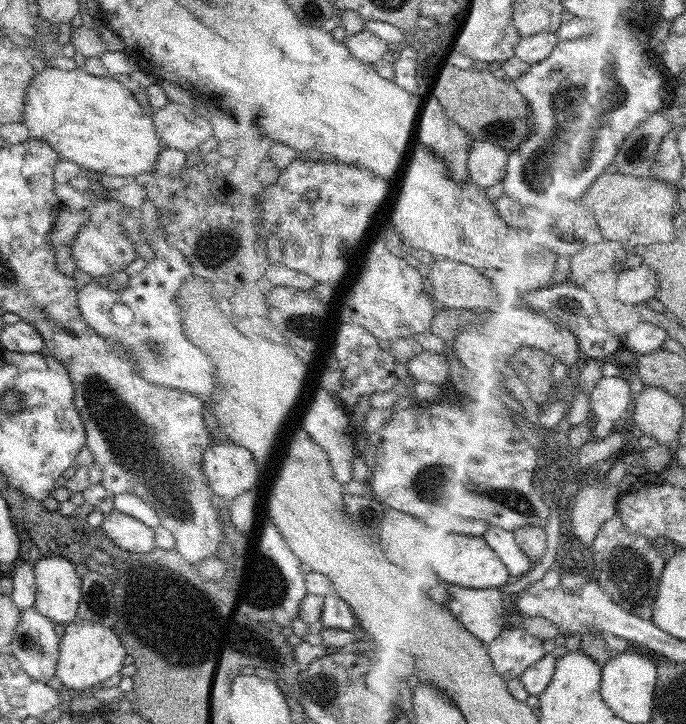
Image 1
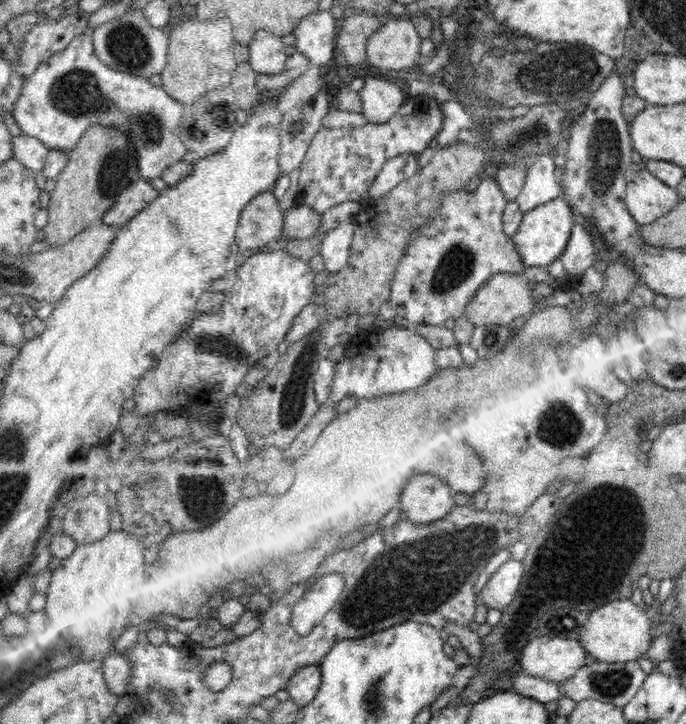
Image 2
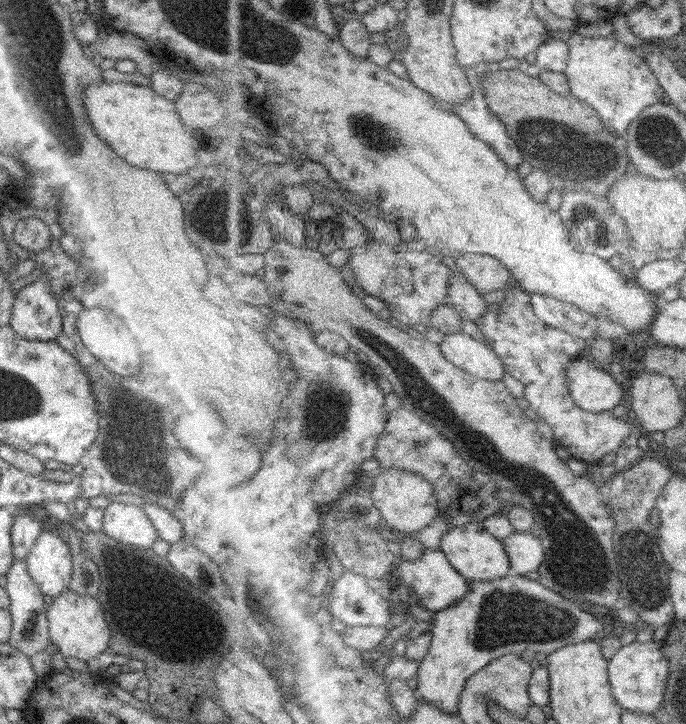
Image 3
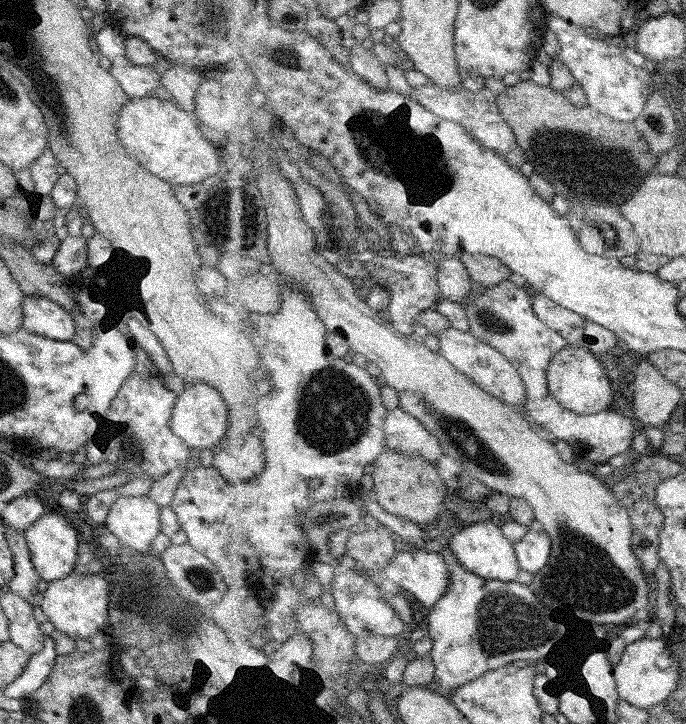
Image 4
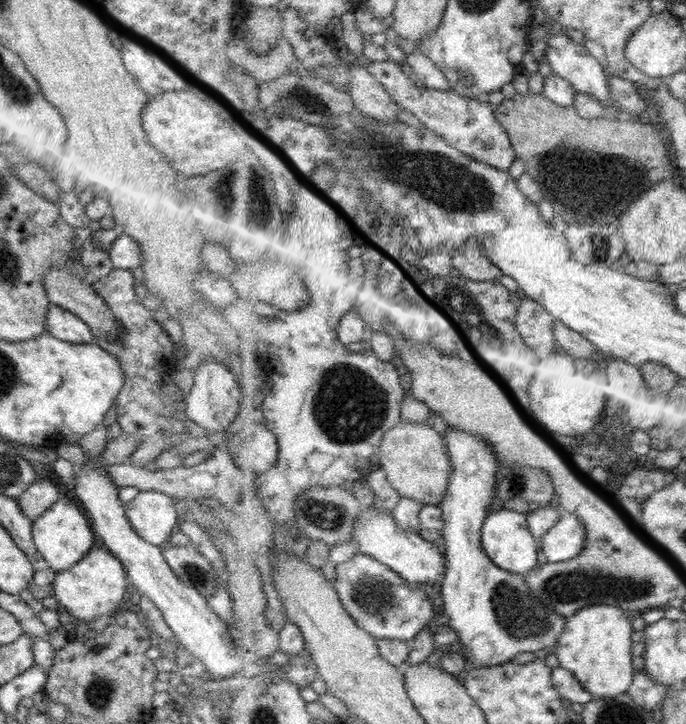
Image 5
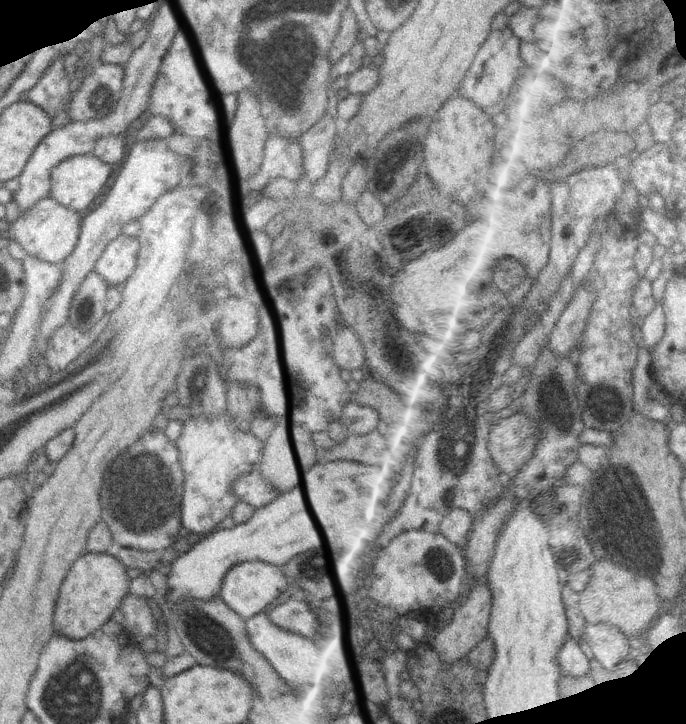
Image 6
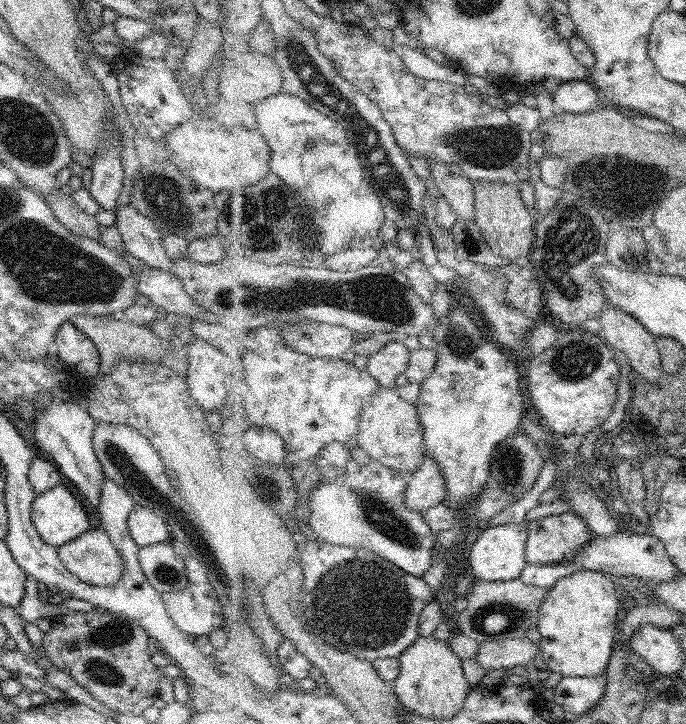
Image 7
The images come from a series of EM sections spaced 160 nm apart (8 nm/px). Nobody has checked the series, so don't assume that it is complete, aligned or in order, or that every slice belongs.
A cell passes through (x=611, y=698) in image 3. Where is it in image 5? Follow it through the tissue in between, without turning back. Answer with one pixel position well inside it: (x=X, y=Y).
(x=597, y=643)

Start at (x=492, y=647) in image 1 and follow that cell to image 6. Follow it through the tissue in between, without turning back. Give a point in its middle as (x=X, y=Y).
(x=82, y=687)

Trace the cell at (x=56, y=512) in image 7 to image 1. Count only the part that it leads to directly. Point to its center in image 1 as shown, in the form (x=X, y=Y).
(x=58, y=587)

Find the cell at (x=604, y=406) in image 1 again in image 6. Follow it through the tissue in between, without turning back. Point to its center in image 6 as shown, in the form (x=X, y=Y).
(x=418, y=575)

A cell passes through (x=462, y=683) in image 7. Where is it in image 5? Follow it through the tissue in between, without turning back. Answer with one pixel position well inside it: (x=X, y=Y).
(x=460, y=723)

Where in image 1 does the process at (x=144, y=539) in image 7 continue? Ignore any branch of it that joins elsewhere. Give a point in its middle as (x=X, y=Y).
(x=133, y=536)

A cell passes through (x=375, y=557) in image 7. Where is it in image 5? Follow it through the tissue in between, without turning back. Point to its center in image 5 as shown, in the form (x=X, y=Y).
(x=382, y=602)

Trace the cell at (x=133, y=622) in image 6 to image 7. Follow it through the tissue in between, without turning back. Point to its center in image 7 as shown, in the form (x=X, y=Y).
(x=497, y=654)

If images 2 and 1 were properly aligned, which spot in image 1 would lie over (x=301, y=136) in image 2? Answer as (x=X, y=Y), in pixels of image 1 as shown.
(x=562, y=311)

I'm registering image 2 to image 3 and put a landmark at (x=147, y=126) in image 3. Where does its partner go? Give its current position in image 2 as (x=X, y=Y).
(x=104, y=556)

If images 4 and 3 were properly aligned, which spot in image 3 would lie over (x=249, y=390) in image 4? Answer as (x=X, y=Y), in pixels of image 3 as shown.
(x=247, y=386)

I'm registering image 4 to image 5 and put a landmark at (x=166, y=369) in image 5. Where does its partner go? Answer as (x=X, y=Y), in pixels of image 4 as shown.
(x=154, y=374)

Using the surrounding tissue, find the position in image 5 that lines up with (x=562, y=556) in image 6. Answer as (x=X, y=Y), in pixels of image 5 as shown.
(x=604, y=259)

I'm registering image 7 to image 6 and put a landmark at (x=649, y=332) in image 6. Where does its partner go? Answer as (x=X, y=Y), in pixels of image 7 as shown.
(x=458, y=74)

